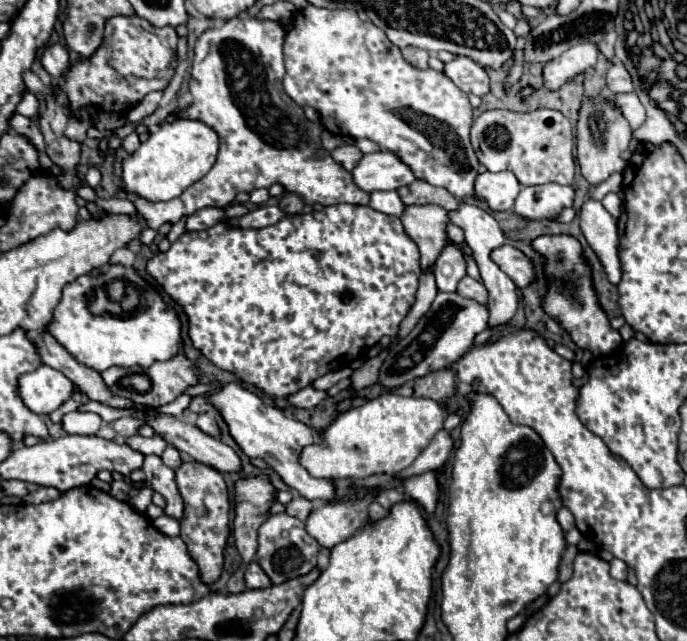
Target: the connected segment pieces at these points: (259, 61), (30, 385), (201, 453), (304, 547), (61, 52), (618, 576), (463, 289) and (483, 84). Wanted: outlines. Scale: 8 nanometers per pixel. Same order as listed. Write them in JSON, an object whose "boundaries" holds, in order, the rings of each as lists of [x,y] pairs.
{"boundaries":[[[[237,16],[227,20],[223,28],[205,30],[197,38],[189,80],[189,92],[193,100],[187,110],[169,114],[165,120],[201,120],[213,128],[219,136],[217,160],[201,180],[191,184],[181,196],[169,202],[153,204],[149,200],[141,200],[139,196],[119,192],[119,198],[127,198],[137,206],[149,228],[157,230],[165,222],[175,224],[181,220],[181,216],[189,216],[201,208],[225,208],[239,192],[269,188],[275,182],[287,192],[301,196],[305,204],[369,204],[369,194],[361,192],[353,184],[351,174],[331,158],[329,150],[323,148],[323,126],[307,120],[303,106],[295,104],[283,92],[281,82],[285,76],[285,36],[287,32],[277,22]]],[[[41,364],[37,370],[19,376],[17,392],[31,412],[51,414],[73,394],[73,382],[63,372]]],[[[165,414],[145,416],[145,420],[151,428],[157,430],[159,436],[163,436],[169,444],[173,444],[189,458],[209,464],[219,472],[241,472],[241,458],[231,446],[223,444],[219,438],[207,436],[199,428]]],[[[275,514],[269,516],[261,528],[259,528],[259,548],[255,554],[255,560],[259,562],[259,566],[263,568],[263,572],[271,578],[273,584],[281,584],[287,582],[291,578],[303,576],[307,572],[311,572],[317,564],[317,552],[319,552],[319,544],[317,540],[313,540],[307,530],[305,524],[289,514]]],[[[61,44],[45,48],[45,52],[41,54],[41,64],[55,80],[59,80],[69,68],[69,52],[67,52],[67,48],[61,46]]],[[[613,558],[609,564],[611,564],[611,576],[615,580],[627,580],[627,564],[623,560]]],[[[465,276],[459,282],[457,294],[463,296],[463,298],[469,298],[469,300],[475,300],[479,304],[487,304],[487,288],[481,282],[477,282],[477,280],[469,278],[469,276]]],[[[459,56],[453,62],[445,64],[445,74],[467,94],[485,96],[489,92],[489,76],[483,66],[473,62],[471,58]]]]}

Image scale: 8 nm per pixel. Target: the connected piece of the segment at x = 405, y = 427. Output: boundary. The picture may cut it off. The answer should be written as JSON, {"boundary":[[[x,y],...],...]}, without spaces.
{"boundary":[[[383,394],[361,408],[339,414],[319,444],[303,448],[301,464],[315,478],[367,478],[373,474],[397,474],[421,454],[421,450],[443,428],[445,410],[431,398],[405,398]]]}

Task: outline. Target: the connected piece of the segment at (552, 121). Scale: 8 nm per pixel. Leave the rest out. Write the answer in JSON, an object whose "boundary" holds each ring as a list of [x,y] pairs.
{"boundary":[[[559,110],[483,112],[471,126],[471,144],[479,162],[489,172],[511,170],[521,186],[537,186],[547,182],[573,184],[573,128]]]}

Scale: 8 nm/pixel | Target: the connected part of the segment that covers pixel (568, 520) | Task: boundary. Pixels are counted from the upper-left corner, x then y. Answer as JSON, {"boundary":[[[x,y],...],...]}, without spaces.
{"boundary":[[[565,506],[557,512],[557,520],[559,520],[559,524],[563,526],[563,530],[565,530],[565,532],[567,532],[567,530],[571,530],[571,528],[575,526],[575,518],[573,518],[571,510],[569,510],[569,508],[565,508]]]}

